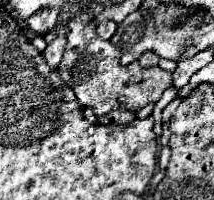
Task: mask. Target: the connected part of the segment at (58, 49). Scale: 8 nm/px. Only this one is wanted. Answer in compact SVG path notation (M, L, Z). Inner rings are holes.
M58 35L52 43L48 43L48 47L44 49L44 59L50 63L50 67L58 67L58 63L62 61L64 55L64 47L66 47L66 35Z

